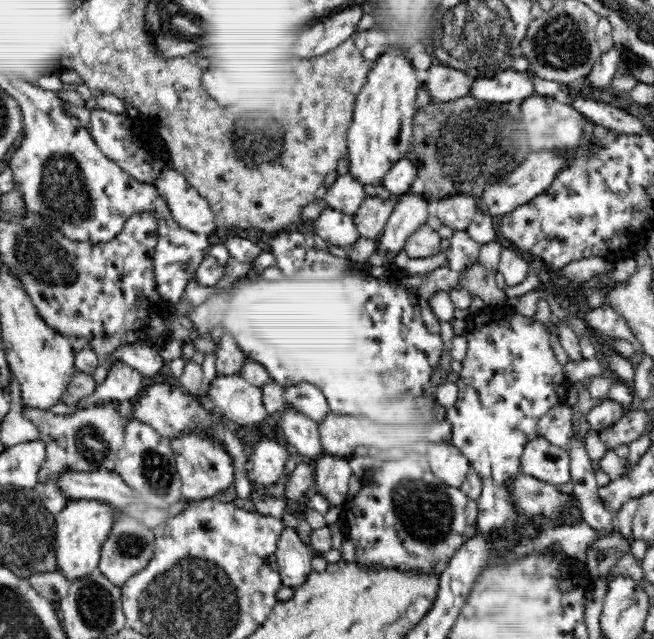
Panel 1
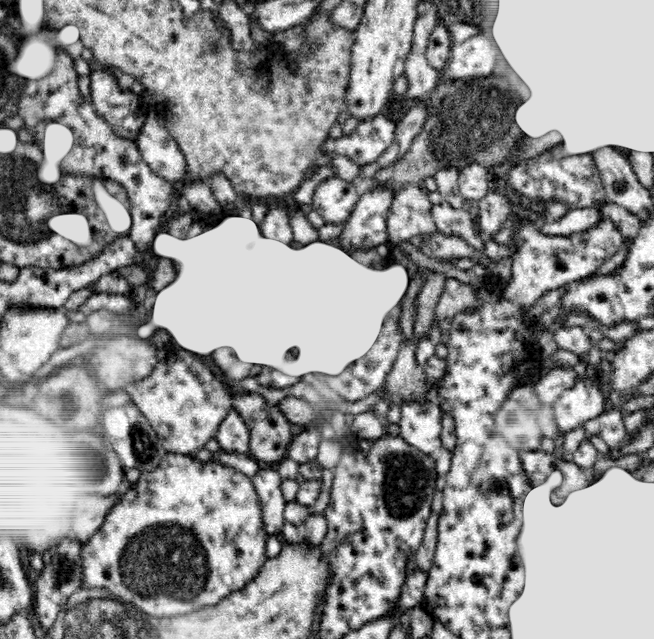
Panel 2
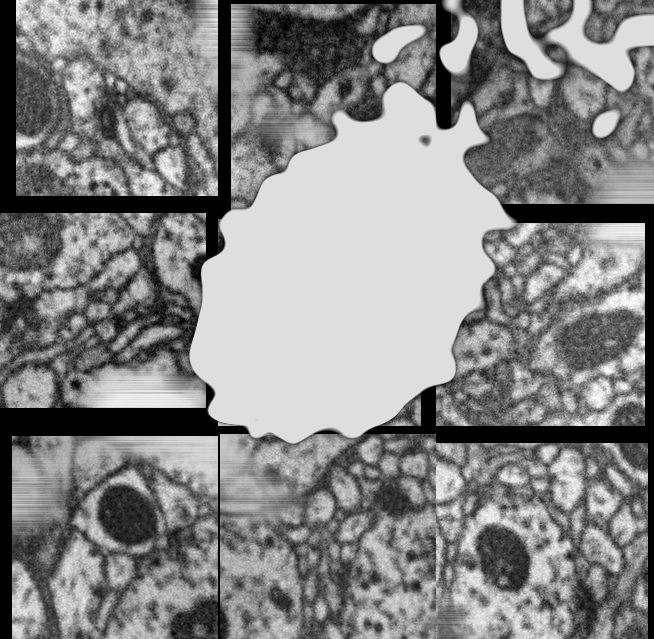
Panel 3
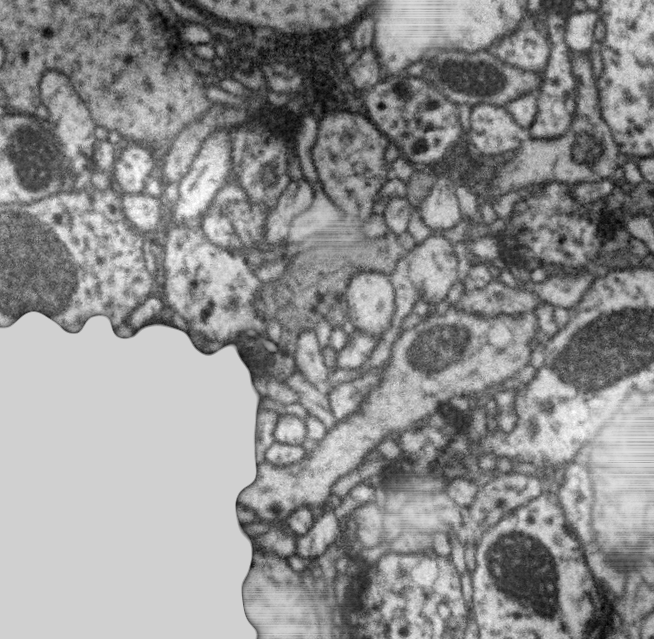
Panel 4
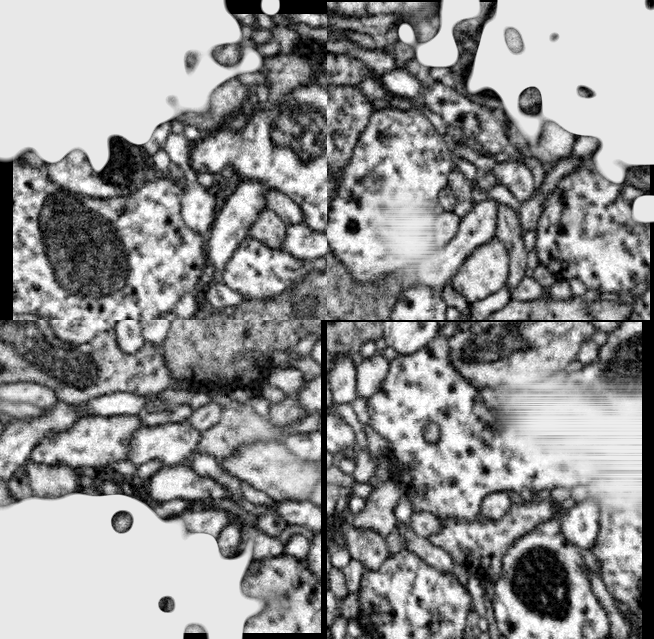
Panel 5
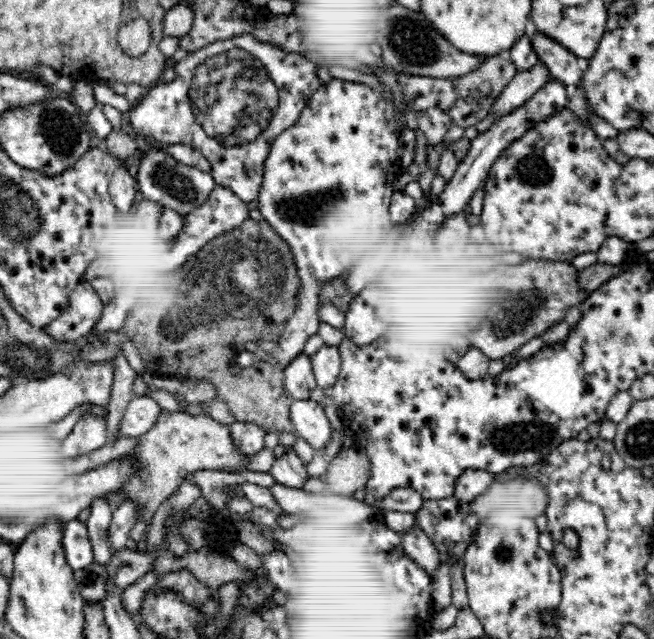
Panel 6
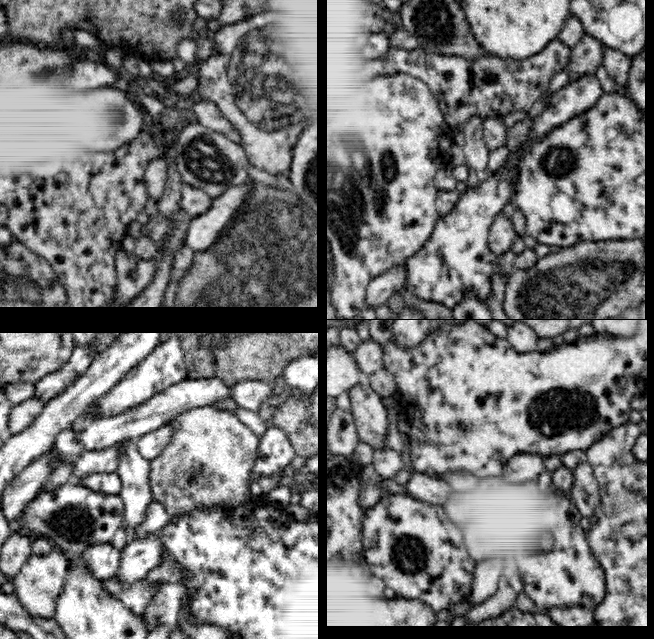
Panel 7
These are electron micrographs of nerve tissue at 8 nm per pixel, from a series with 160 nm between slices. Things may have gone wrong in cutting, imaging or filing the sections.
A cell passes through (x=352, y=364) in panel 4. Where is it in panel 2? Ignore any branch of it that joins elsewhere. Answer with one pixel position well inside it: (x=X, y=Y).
(x=366, y=229)

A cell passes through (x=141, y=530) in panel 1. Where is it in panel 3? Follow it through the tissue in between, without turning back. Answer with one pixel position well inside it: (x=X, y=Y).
(x=120, y=569)

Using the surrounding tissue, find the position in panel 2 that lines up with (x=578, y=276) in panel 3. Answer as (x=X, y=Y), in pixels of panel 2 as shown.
(x=572, y=236)

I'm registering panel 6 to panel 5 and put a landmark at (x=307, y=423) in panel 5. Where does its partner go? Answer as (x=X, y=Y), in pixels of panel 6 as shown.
(x=264, y=406)

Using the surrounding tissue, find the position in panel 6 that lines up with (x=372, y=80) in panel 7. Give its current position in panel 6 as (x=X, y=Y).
(x=330, y=90)

